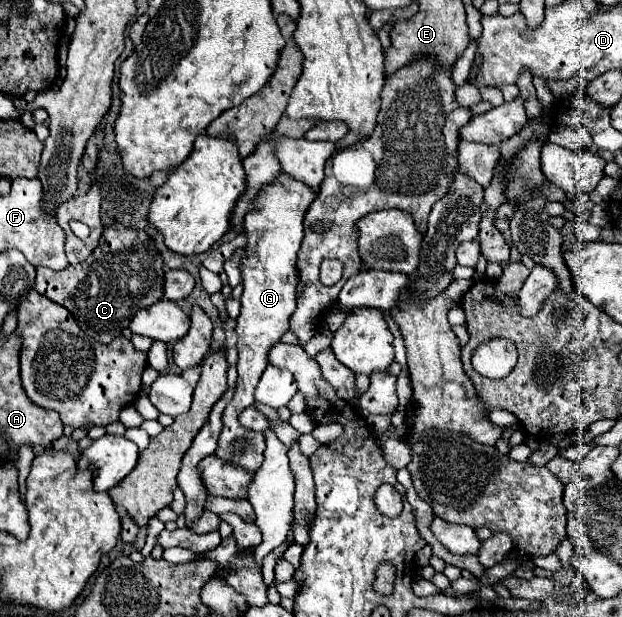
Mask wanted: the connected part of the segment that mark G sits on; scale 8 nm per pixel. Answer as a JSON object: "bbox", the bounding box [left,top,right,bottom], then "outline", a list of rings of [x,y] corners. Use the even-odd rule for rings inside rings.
{"bbox":[217,174,315,472],"outline":[[[279,174],[277,180],[261,190],[261,196],[255,200],[255,210],[247,214],[245,218],[245,234],[247,234],[247,258],[243,260],[241,272],[243,272],[243,296],[241,296],[241,314],[237,318],[235,334],[237,334],[237,350],[239,350],[239,360],[237,360],[237,386],[235,386],[235,396],[233,400],[225,406],[223,410],[223,430],[221,438],[217,440],[217,458],[229,460],[233,464],[239,464],[243,470],[255,472],[257,466],[263,462],[263,450],[265,450],[265,436],[263,432],[253,432],[245,430],[239,424],[239,414],[255,402],[255,386],[269,364],[267,354],[269,348],[281,340],[281,336],[289,330],[289,318],[295,312],[297,306],[297,274],[295,274],[295,264],[297,264],[297,252],[299,244],[303,240],[303,218],[313,202],[315,192],[305,186],[303,182],[297,182],[289,178],[287,174]],[[237,438],[247,438],[251,440],[249,450],[243,452],[233,452],[231,444]]]}

